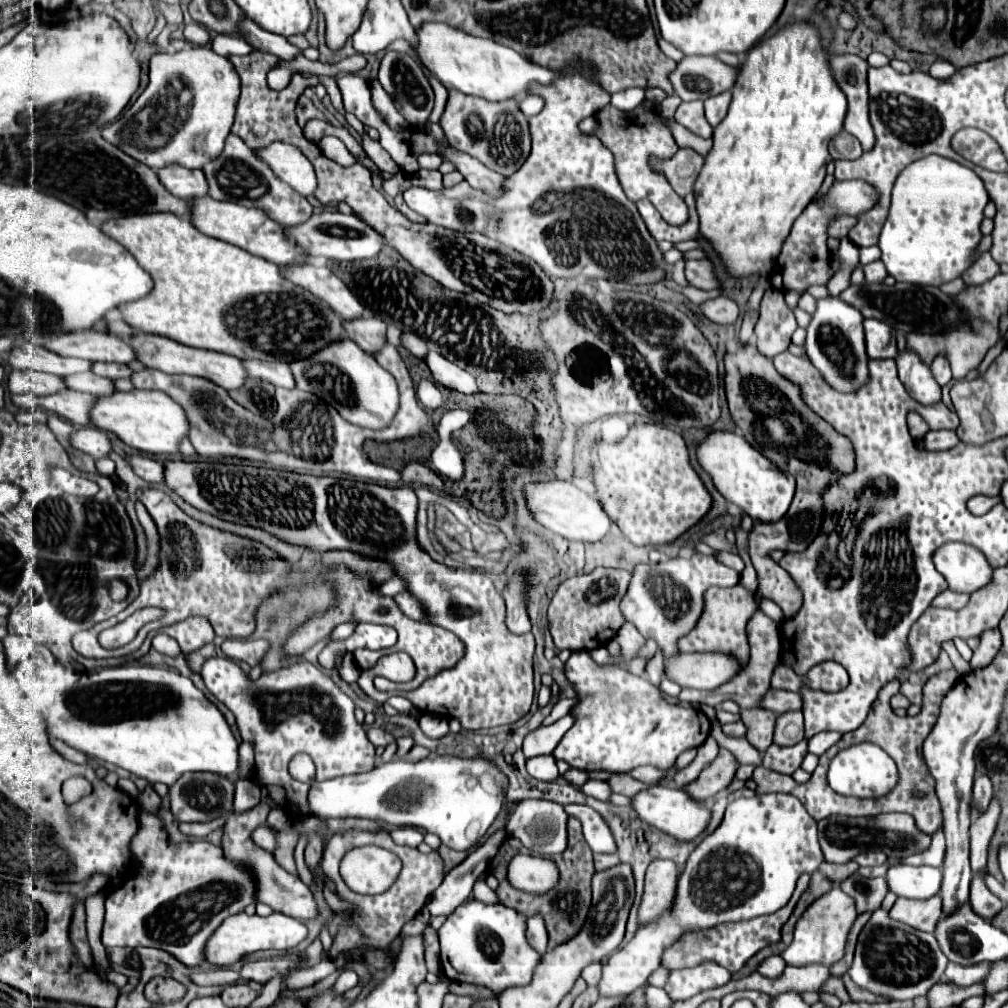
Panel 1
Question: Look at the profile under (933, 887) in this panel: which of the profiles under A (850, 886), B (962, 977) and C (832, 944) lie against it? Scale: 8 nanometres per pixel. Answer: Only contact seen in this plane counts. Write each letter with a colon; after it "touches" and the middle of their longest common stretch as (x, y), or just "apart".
A: touches (887, 884)
B: apart
C: apart

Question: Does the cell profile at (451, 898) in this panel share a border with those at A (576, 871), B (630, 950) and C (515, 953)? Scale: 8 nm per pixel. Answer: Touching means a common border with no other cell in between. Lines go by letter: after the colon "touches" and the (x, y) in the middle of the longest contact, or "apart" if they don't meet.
A: touches (495, 853)
B: apart
C: touches (459, 905)

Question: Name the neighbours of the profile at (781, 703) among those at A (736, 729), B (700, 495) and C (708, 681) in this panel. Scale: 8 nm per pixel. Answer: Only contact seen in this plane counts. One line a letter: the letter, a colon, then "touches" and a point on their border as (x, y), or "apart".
A: apart
B: apart
C: apart

